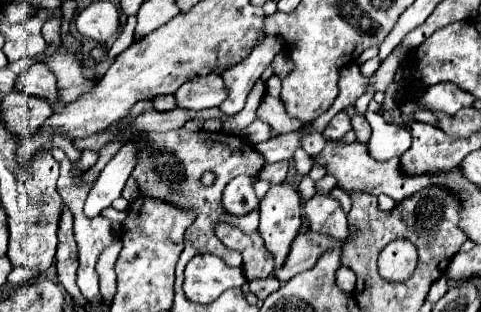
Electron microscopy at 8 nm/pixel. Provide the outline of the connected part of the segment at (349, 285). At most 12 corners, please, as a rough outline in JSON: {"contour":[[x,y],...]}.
{"contour":[[341,265],[336,272],[336,284],[341,290],[352,293],[356,275]]}

